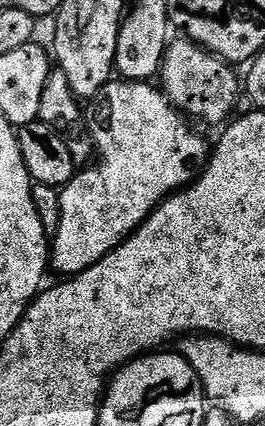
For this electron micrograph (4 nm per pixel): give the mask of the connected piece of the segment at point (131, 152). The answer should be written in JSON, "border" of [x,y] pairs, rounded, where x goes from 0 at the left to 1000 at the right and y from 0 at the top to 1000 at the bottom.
{"border":[[[426,183],[408,190],[400,202],[385,202],[370,228],[377,256],[347,272],[347,329],[362,336],[362,357],[377,364],[377,378],[351,394],[291,401],[272,415],[272,425],[245,432],[230,453],[226,472],[234,474],[234,521],[219,521],[219,540],[204,547],[189,563],[189,620],[200,631],[211,629],[230,638],[230,650],[268,653],[291,648],[302,638],[321,638],[340,624],[355,624],[385,606],[400,606],[400,596],[415,596],[464,563],[479,563],[589,486],[615,469],[634,467],[653,451],[675,451],[679,444],[709,439],[743,413],[766,404],[770,392],[785,385],[792,364],[792,338],[770,331],[770,319],[755,310],[736,310],[721,300],[728,293],[713,289],[691,263],[675,263],[660,249],[642,242],[630,225],[585,195],[574,192],[517,192],[509,188],[472,188],[464,183]]]}

